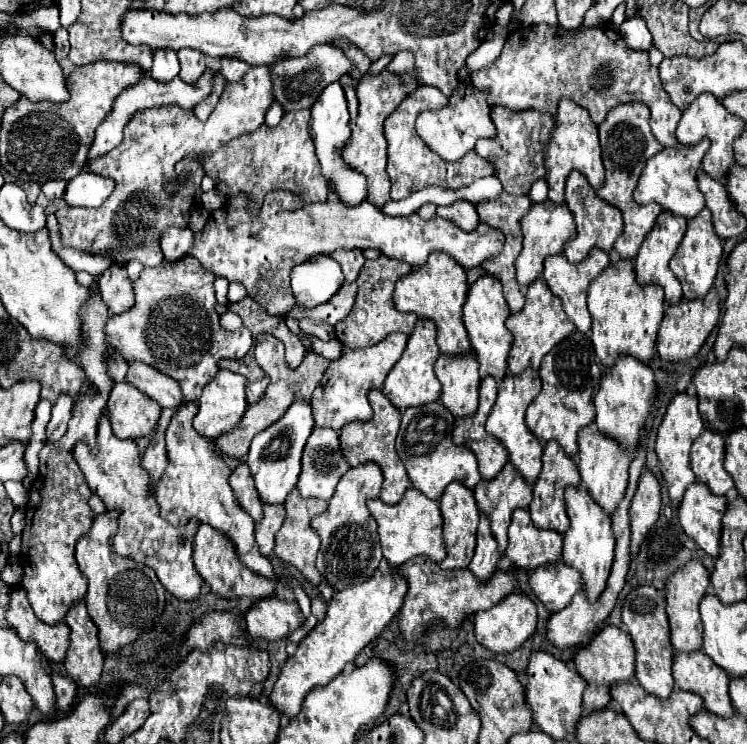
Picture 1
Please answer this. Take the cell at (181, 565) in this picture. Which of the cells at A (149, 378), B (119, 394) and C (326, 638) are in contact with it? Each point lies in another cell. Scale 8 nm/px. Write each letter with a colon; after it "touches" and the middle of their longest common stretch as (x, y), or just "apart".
A: apart
B: touches (111, 427)
C: apart

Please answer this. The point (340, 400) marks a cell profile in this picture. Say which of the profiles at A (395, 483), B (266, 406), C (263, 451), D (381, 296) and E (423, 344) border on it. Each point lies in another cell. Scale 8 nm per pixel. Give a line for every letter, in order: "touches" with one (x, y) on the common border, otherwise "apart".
A: touches (371, 408)
B: touches (320, 382)
C: touches (312, 414)
D: touches (377, 342)
E: touches (395, 363)

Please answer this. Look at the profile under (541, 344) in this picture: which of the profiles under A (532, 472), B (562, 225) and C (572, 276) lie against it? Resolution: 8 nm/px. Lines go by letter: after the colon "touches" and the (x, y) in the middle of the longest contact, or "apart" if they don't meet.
A: touches (524, 372)
B: touches (533, 282)
C: touches (560, 301)

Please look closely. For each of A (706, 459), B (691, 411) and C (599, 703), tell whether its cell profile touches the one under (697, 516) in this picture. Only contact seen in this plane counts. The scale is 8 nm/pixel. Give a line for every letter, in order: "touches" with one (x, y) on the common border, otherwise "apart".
A: touches (711, 490)
B: touches (685, 491)
C: apart

